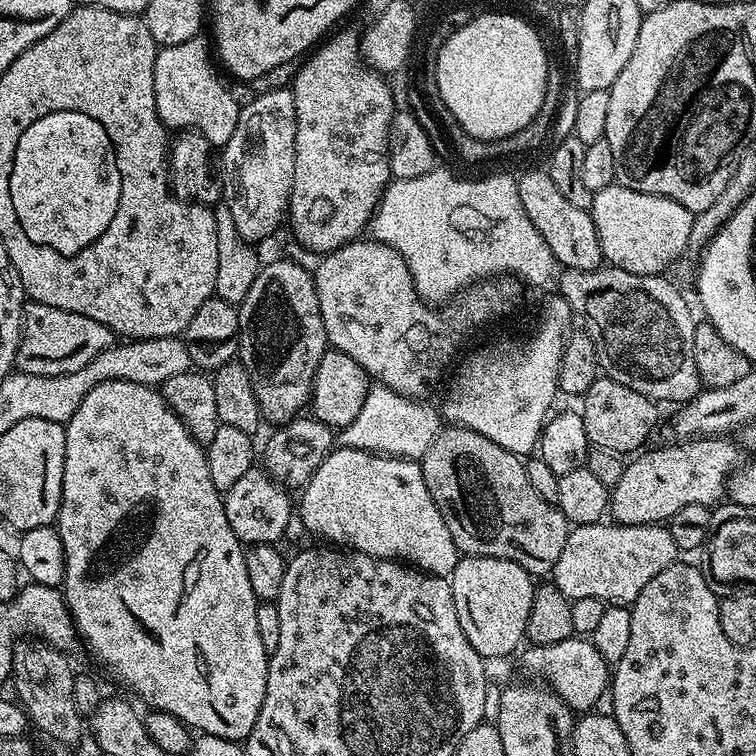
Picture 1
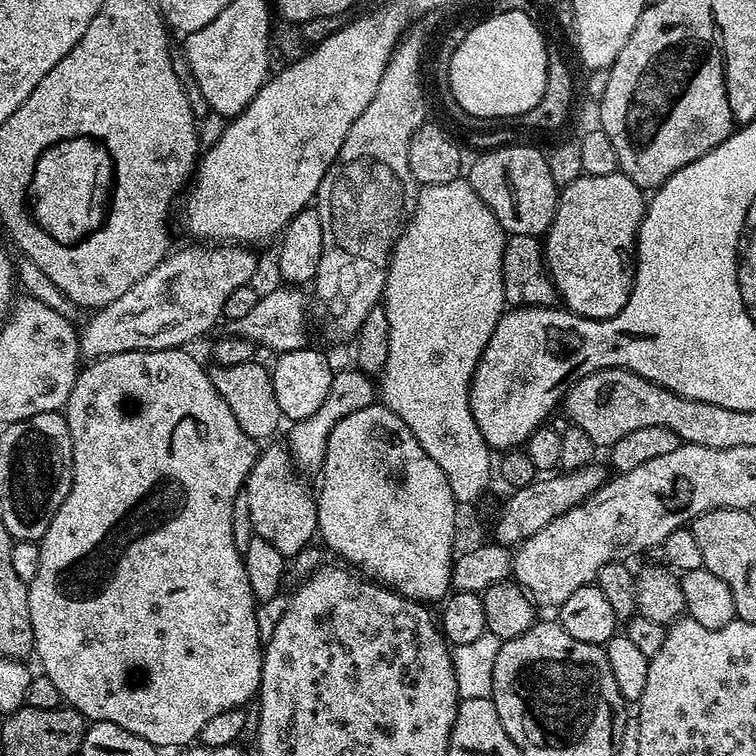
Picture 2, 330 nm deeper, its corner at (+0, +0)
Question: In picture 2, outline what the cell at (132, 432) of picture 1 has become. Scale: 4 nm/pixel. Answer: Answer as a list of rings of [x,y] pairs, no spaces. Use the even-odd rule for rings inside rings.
[[[143,348],[142,350],[123,352],[122,354],[110,354],[109,356],[102,356],[98,360],[91,361],[87,366],[81,367],[79,374],[77,374],[74,390],[70,390],[70,398],[63,409],[62,415],[68,420],[70,438],[72,439],[72,485],[70,486],[70,494],[66,494],[66,502],[62,502],[62,506],[58,506],[58,514],[54,514],[50,526],[46,526],[46,534],[38,542],[40,546],[38,574],[28,584],[30,626],[34,630],[35,659],[40,659],[40,664],[44,667],[41,668],[43,675],[48,676],[50,682],[54,682],[54,686],[58,686],[58,694],[61,701],[67,707],[79,710],[84,715],[85,721],[101,720],[102,722],[114,722],[114,726],[122,726],[122,730],[130,730],[130,734],[138,734],[138,738],[146,738],[146,742],[150,742],[156,748],[161,750],[167,750],[167,748],[179,750],[191,745],[199,737],[202,726],[206,726],[206,722],[210,722],[210,718],[216,717],[217,714],[222,714],[225,710],[244,708],[260,690],[264,653],[262,651],[262,636],[260,640],[260,624],[256,621],[258,602],[250,590],[250,581],[246,578],[244,558],[241,549],[236,547],[234,534],[232,533],[234,498],[243,489],[244,482],[254,466],[258,455],[257,441],[252,440],[250,434],[243,432],[242,426],[238,426],[234,413],[230,411],[230,406],[226,406],[226,402],[222,402],[222,394],[218,394],[218,390],[214,390],[214,382],[212,381],[209,369],[207,367],[204,369],[188,353],[188,350],[184,348],[163,348],[162,350]]]

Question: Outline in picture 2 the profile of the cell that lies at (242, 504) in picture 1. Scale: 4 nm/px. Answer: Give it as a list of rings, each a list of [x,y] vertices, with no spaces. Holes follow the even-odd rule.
[[[349,366],[345,372],[337,371],[330,382],[330,394],[322,401],[322,406],[310,414],[310,418],[302,418],[291,425],[288,432],[286,447],[292,453],[292,459],[299,471],[319,473],[324,467],[324,455],[326,454],[326,442],[330,442],[330,430],[346,418],[346,414],[354,414],[354,410],[362,410],[377,403],[378,388],[373,377],[369,373],[361,372],[355,366]]]

